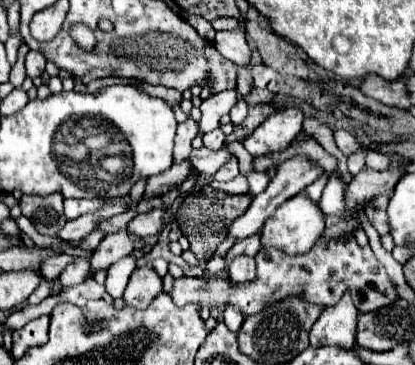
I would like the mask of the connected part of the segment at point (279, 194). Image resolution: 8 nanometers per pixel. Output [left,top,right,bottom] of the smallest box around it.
[227,155,323,241]

